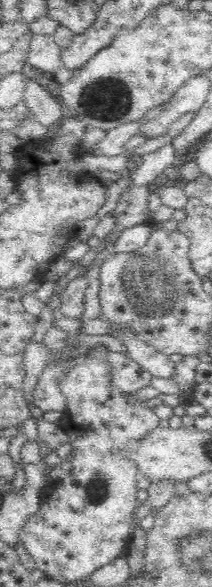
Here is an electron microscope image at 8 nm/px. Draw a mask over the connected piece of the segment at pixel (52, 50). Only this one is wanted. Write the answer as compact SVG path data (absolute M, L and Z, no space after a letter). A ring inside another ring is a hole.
M35 33L29 41L26 62L43 72L55 73L59 70L62 49L56 45L52 35Z

